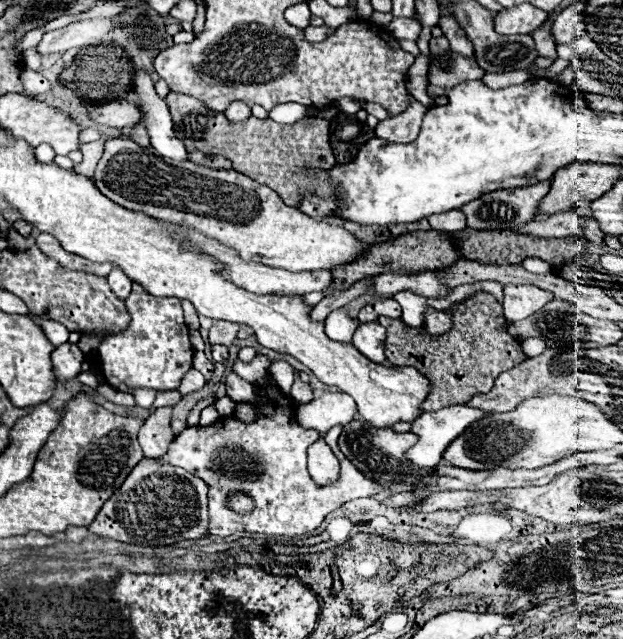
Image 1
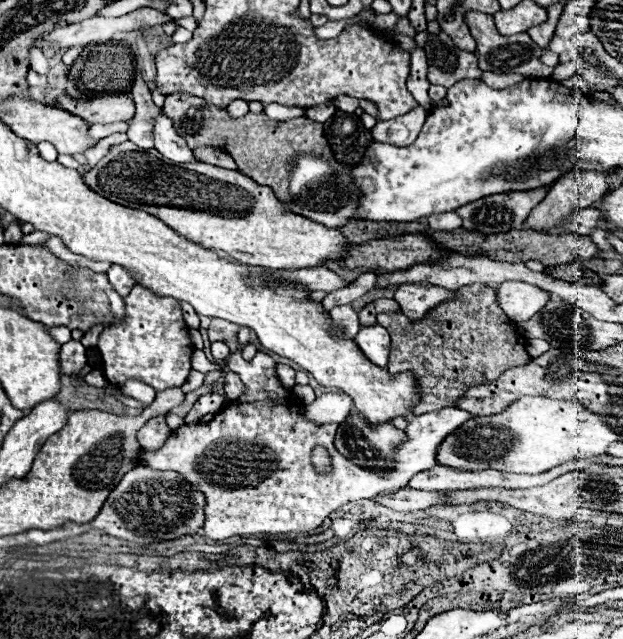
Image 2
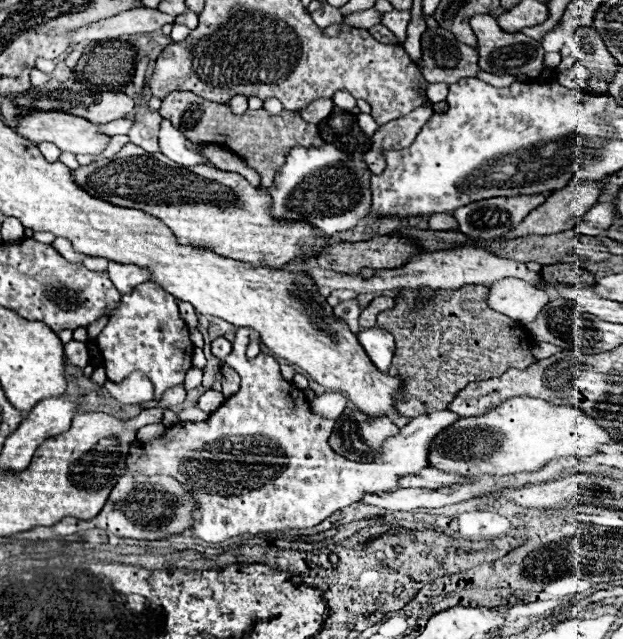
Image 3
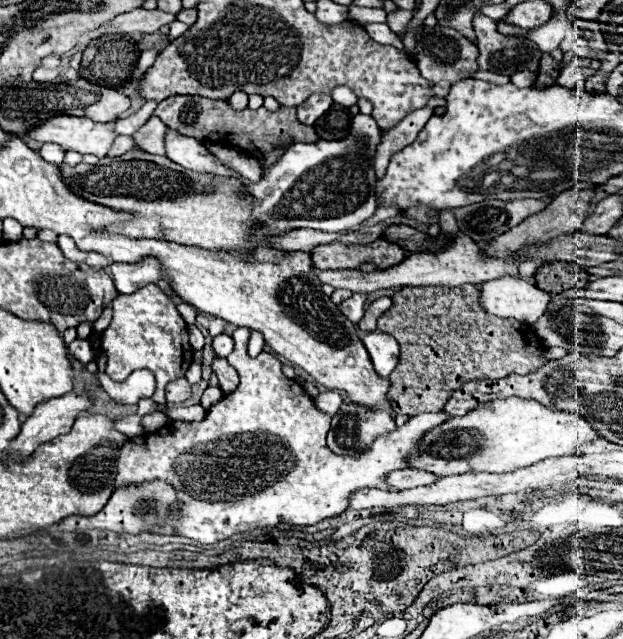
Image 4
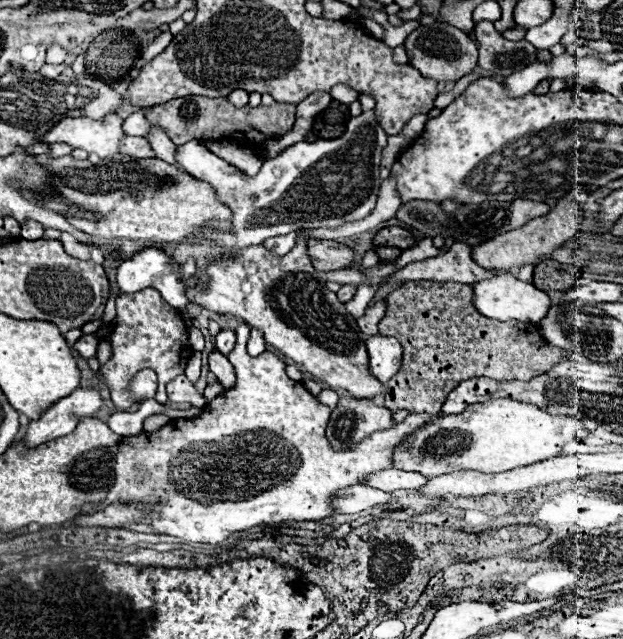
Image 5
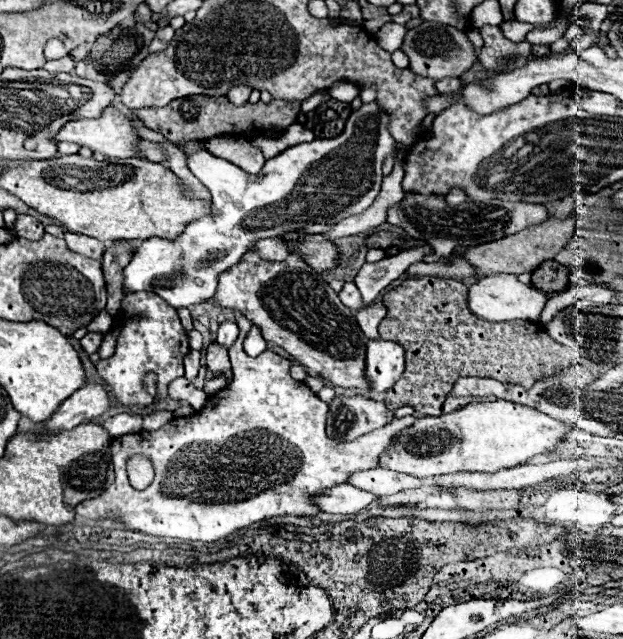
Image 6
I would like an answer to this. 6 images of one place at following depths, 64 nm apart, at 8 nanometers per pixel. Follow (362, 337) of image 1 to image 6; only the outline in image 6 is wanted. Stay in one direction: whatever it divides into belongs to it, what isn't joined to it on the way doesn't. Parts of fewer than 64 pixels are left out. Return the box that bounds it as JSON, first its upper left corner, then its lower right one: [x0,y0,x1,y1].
[366,340,404,394]

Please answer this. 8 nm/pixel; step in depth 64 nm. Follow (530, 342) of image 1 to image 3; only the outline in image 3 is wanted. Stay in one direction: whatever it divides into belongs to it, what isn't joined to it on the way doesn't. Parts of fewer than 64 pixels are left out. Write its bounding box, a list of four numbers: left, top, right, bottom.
[532,342,560,360]

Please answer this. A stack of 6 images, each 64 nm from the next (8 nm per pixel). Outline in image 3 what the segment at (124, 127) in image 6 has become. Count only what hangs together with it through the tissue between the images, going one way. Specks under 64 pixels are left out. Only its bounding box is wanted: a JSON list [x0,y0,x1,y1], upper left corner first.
[14,110,108,154]

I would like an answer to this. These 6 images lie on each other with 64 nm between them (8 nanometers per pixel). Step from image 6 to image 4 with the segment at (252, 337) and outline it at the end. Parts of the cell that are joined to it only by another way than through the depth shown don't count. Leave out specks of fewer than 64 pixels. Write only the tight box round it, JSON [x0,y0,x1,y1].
[248,332,264,358]

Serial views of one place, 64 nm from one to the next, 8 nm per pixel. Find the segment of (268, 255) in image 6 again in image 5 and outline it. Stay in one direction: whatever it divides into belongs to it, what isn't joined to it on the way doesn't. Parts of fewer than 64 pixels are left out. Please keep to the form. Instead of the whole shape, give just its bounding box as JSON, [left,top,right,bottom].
[264,232,298,256]

